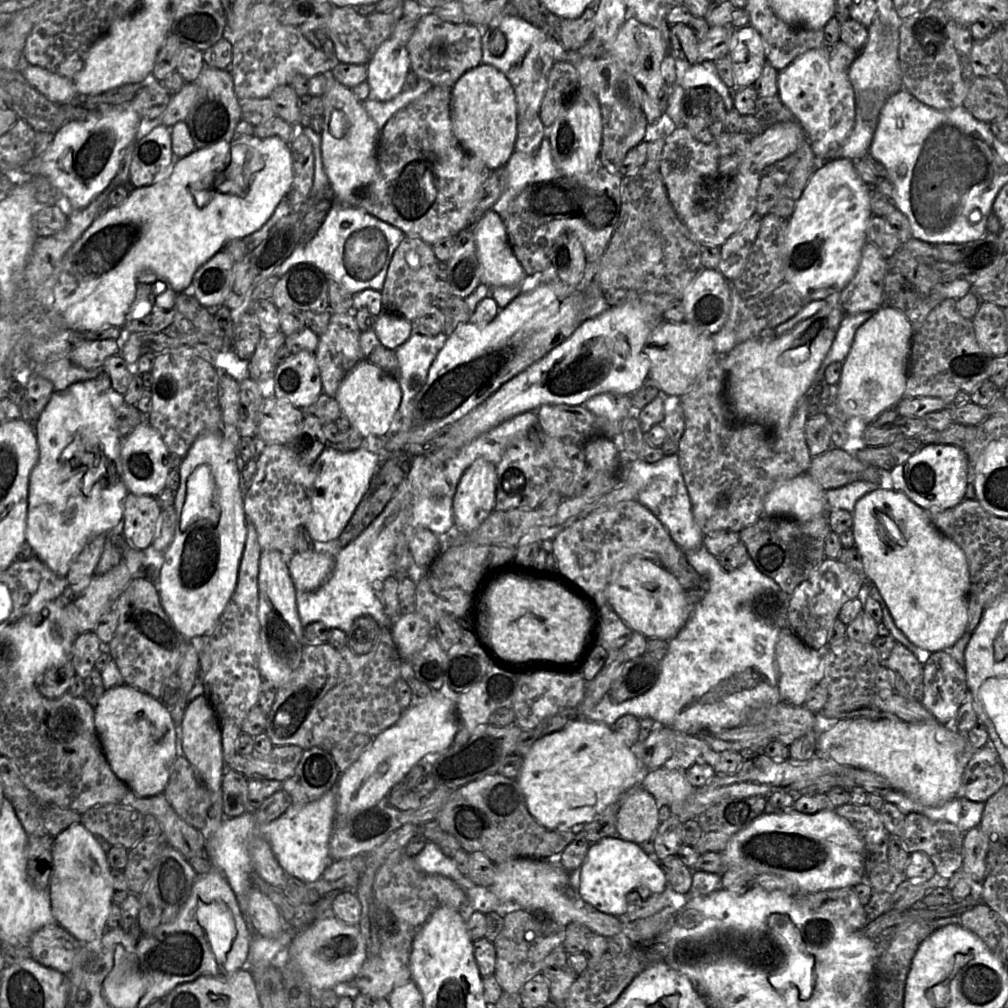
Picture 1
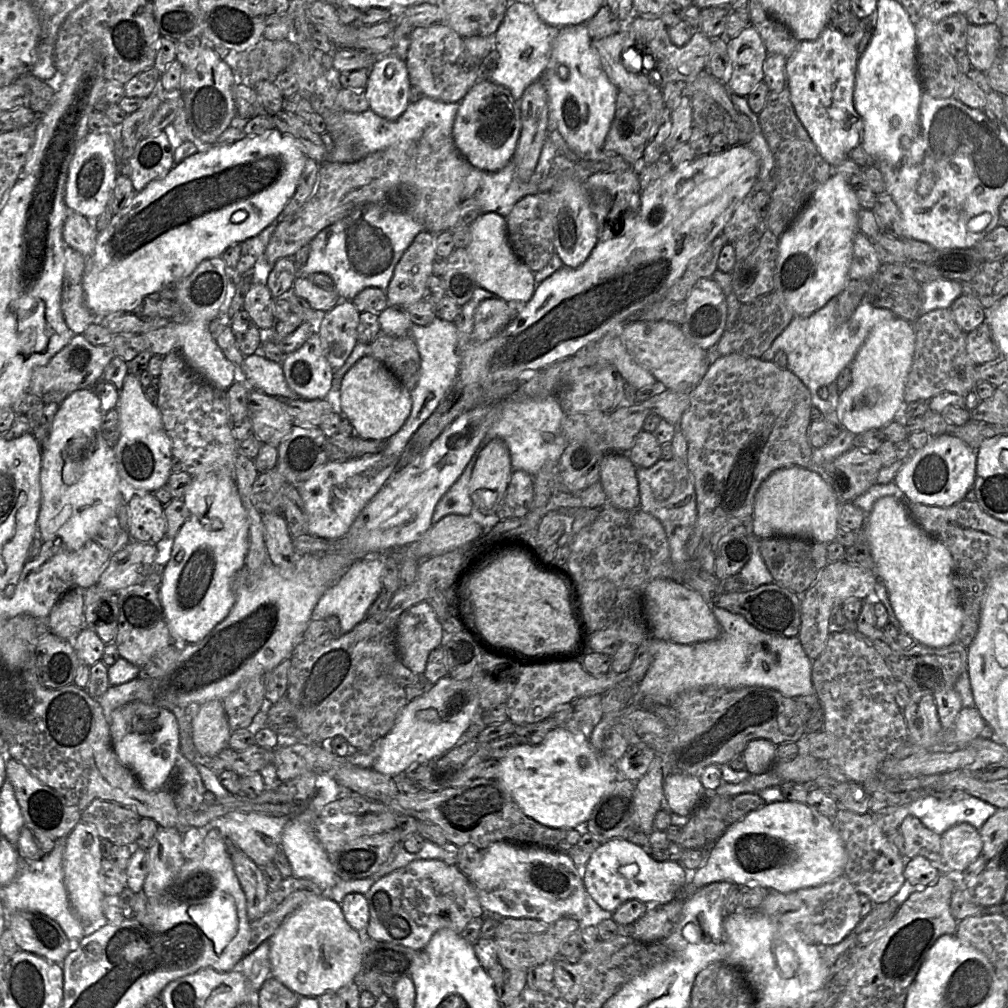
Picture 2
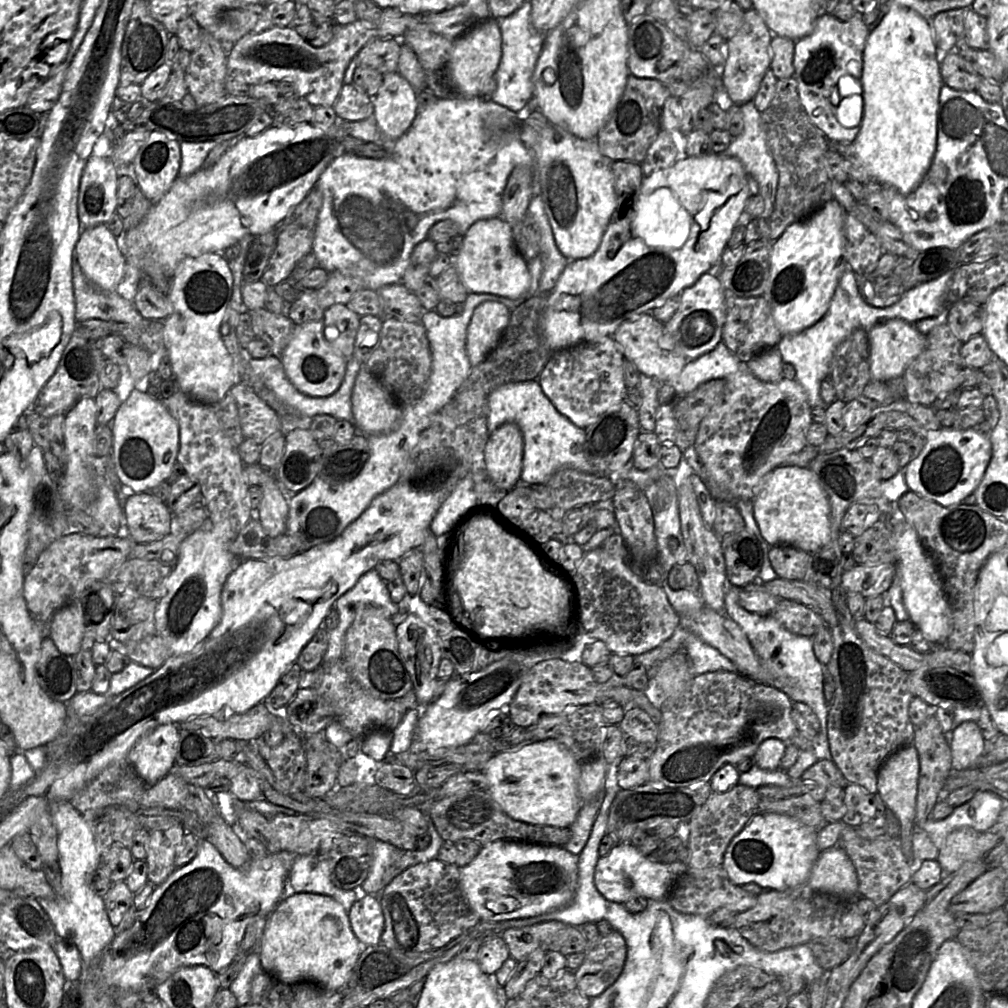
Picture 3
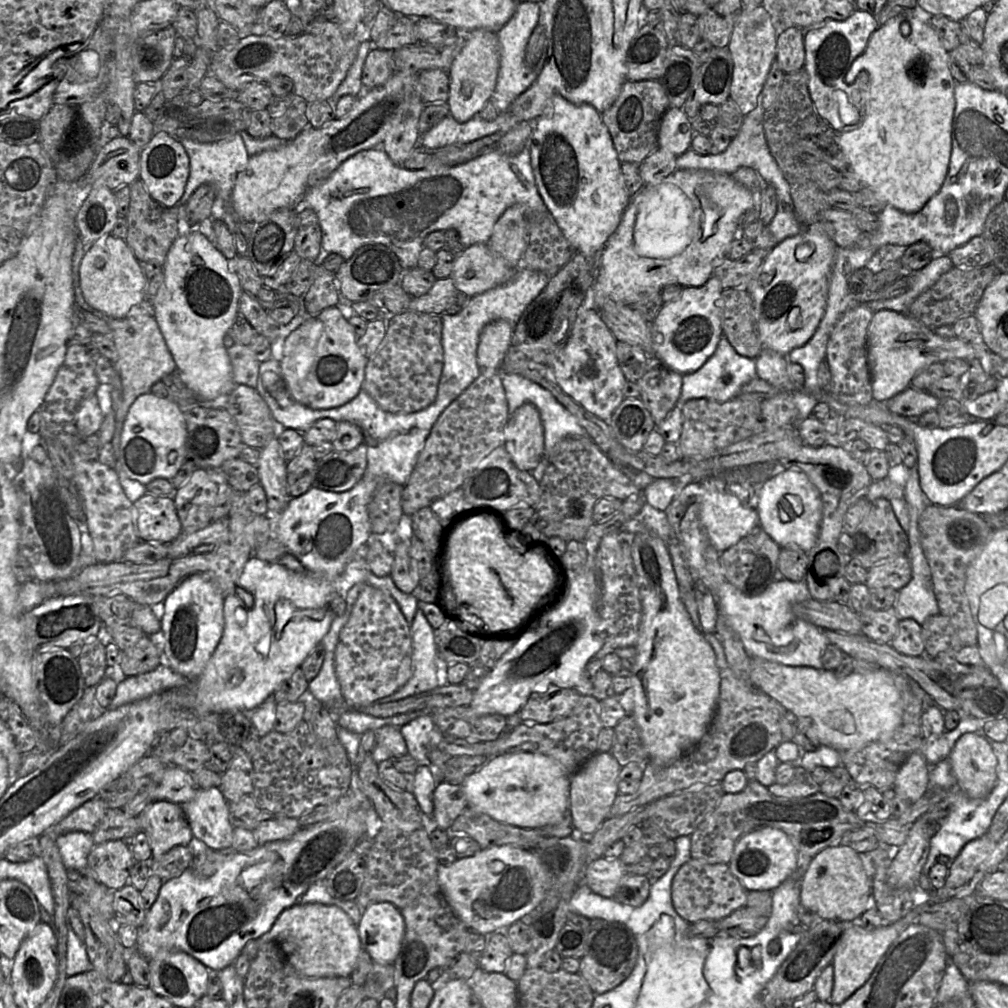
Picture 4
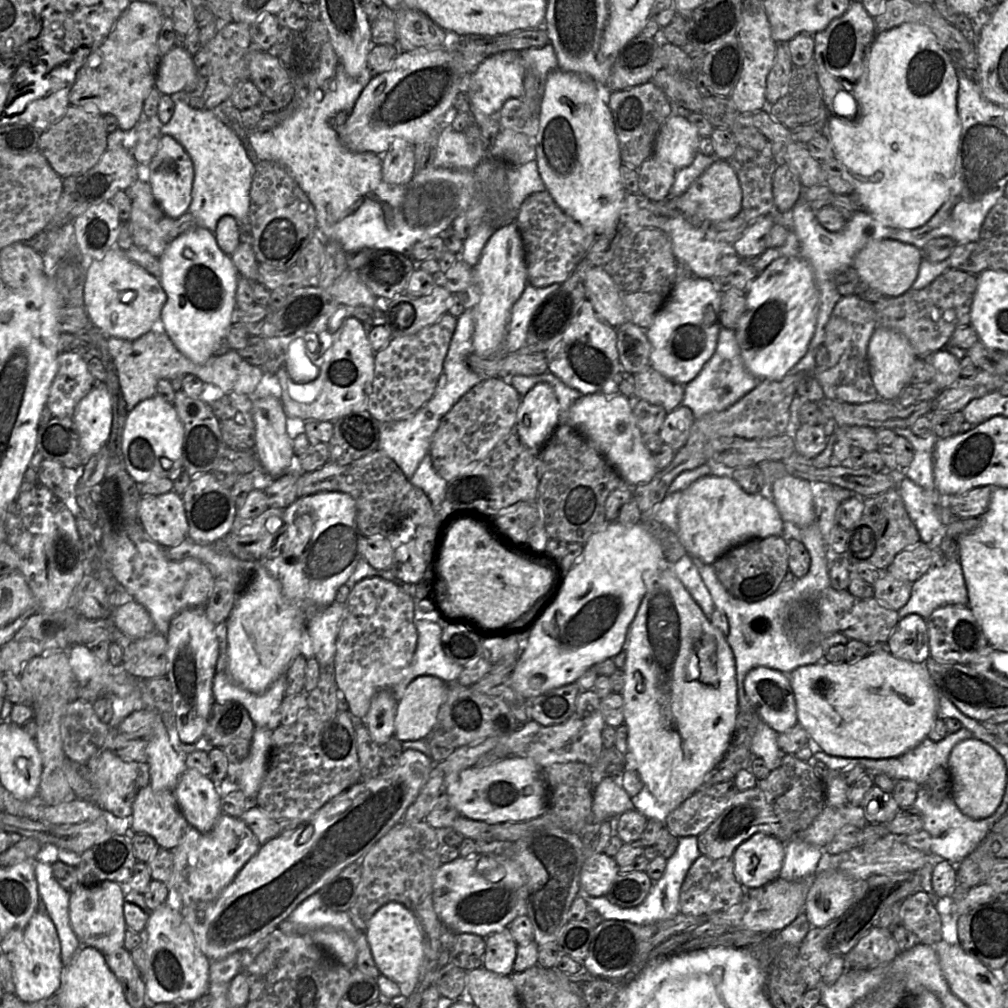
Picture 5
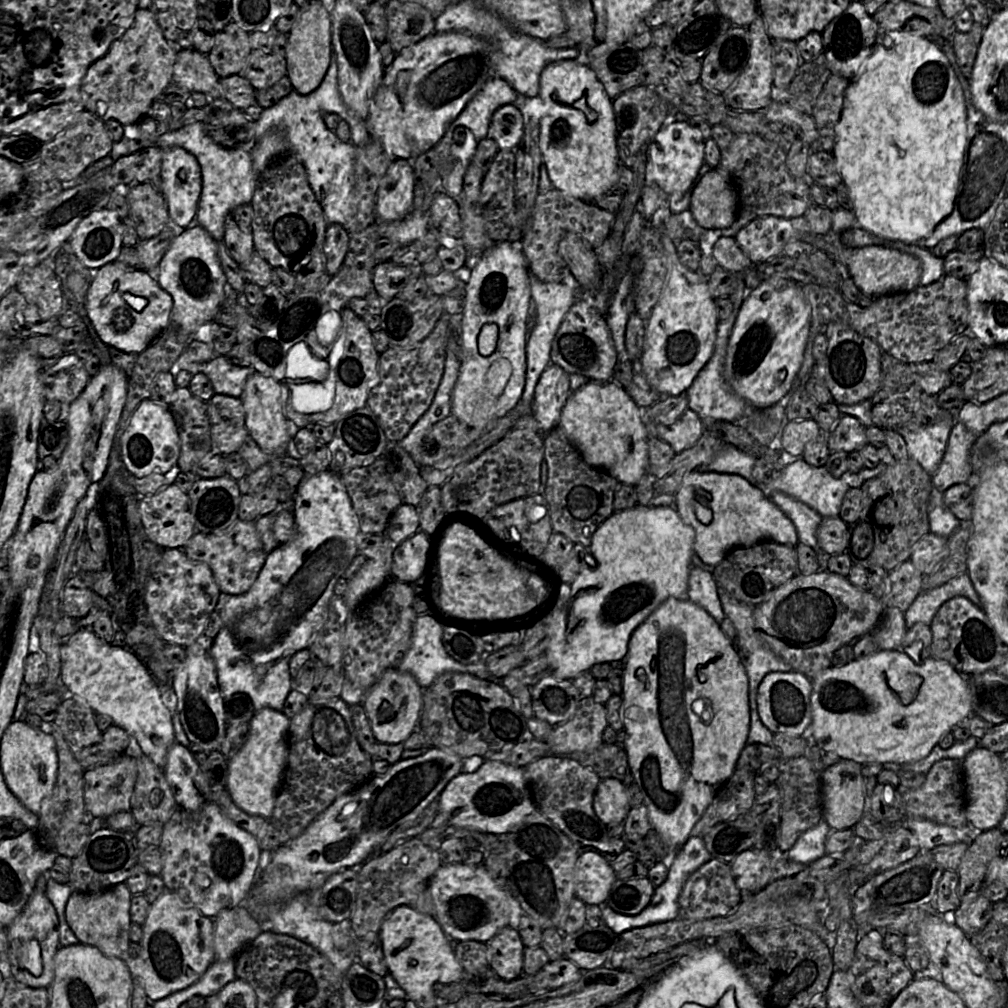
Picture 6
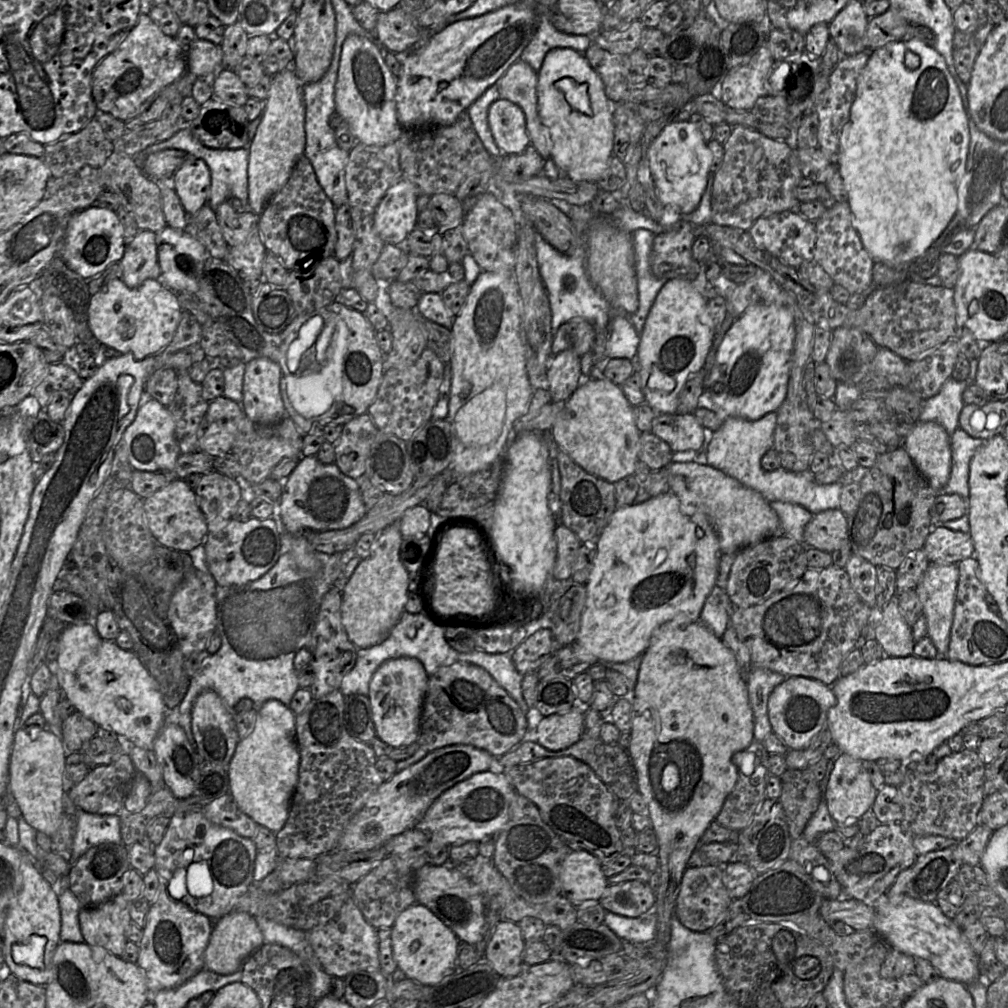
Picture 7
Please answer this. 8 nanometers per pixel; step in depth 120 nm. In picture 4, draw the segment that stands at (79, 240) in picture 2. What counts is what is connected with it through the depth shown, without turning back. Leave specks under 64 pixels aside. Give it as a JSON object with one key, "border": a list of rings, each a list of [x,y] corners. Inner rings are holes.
{"border":[[[112,234],[106,235],[87,249],[80,264],[80,287],[85,301],[113,318],[123,318],[131,307],[139,305],[144,300],[145,278],[139,261],[132,253],[125,240],[117,238]]]}

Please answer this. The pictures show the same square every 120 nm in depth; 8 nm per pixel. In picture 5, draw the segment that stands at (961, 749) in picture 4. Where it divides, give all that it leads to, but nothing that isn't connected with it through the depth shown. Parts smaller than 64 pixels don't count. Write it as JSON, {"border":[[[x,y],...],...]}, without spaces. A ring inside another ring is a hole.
{"border":[[[975,737],[959,742],[950,753],[947,769],[951,777],[951,796],[963,814],[983,819],[996,811],[1005,792],[1007,768],[1003,757],[992,746]]]}

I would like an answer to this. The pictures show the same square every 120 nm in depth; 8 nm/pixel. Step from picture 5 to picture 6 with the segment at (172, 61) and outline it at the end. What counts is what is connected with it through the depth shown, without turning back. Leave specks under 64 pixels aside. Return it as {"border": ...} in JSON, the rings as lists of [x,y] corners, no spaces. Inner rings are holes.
{"border":[[[194,48],[178,49],[172,83],[190,92],[202,92],[210,100],[223,99],[220,78],[211,66],[207,55]]]}

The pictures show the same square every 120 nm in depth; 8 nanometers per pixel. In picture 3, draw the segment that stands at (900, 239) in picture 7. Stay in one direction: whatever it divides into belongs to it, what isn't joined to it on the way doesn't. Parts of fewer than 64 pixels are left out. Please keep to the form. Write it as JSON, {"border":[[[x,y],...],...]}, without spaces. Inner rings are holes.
{"border":[[[890,5],[864,47],[860,79],[864,112],[860,131],[852,143],[858,160],[873,179],[893,186],[902,194],[909,194],[921,183],[936,151],[939,95],[944,85],[940,56],[929,21],[909,8],[896,5]]]}

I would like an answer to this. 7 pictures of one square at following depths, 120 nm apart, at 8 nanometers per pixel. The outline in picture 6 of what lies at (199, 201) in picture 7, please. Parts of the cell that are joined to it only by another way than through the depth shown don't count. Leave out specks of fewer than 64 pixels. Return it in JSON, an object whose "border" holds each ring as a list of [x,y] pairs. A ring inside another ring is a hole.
{"border":[[[180,147],[162,148],[160,184],[170,222],[175,227],[186,229],[195,217],[202,188],[201,169],[197,159]]]}

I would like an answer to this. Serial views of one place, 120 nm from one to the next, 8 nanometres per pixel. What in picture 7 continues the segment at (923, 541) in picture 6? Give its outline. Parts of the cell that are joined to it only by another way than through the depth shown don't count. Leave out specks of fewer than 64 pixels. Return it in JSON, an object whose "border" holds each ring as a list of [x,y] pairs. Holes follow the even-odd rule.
{"border":[[[942,525],[933,526],[923,546],[929,562],[947,565],[974,557],[975,548],[971,535],[949,530]]]}

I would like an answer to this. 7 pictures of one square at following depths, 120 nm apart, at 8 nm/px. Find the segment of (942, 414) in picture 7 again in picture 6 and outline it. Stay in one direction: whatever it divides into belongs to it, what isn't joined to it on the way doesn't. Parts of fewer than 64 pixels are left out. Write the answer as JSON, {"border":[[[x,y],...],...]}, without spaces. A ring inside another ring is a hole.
{"border":[[[940,422],[923,426],[914,432],[903,430],[900,426],[890,429],[895,430],[904,438],[908,457],[917,461],[932,476],[943,458],[953,424]]]}

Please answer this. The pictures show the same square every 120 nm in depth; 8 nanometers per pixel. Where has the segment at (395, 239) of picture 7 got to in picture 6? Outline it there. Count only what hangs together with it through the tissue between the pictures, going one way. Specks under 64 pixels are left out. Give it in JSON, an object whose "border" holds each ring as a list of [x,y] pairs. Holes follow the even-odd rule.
{"border":[[[396,158],[379,183],[376,215],[386,222],[403,219],[413,209],[415,172],[412,161]]]}

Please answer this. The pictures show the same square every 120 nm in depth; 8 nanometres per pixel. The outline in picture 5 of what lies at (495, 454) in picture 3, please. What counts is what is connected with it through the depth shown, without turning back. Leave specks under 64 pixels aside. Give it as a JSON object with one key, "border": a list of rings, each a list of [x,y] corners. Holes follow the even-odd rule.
{"border":[[[538,383],[522,396],[515,431],[526,447],[540,451],[559,424],[560,406],[550,384]]]}

